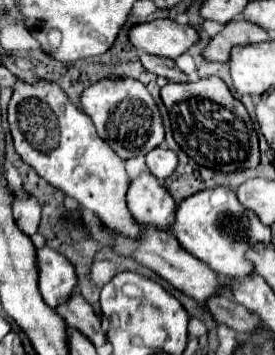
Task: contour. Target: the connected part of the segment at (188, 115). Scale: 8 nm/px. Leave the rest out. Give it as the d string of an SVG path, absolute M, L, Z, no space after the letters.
M219 77L191 83L169 83L161 89L161 99L171 117L175 141L197 165L223 173L259 165L259 137L251 115Z

